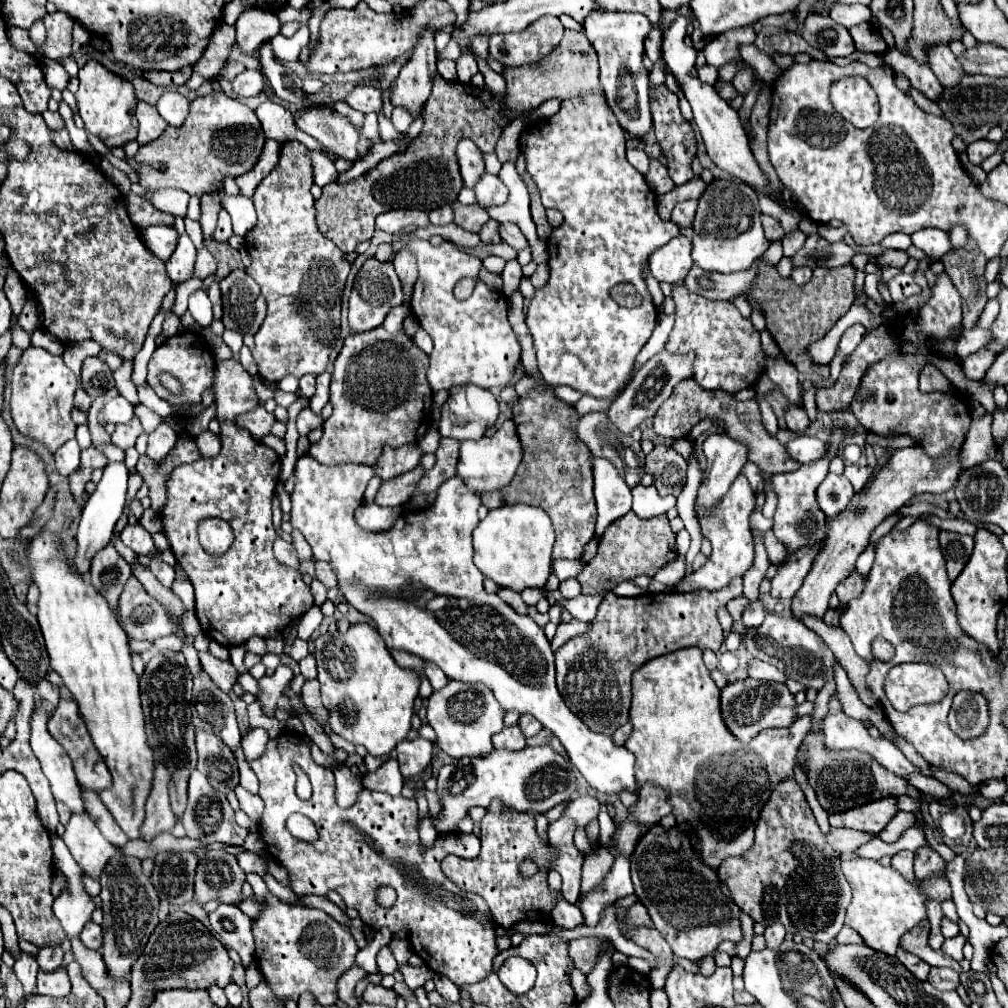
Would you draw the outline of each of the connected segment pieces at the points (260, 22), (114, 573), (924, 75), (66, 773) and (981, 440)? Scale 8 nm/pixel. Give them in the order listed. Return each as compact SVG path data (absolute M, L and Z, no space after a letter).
M247 8L237 20L237 46L241 52L255 52L263 40L271 40L279 34L281 22L275 12L263 8Z
M109 544L101 552L97 552L91 572L89 572L89 582L97 588L97 592L109 602L111 610L117 614L119 612L119 596L131 578L131 566L125 562L125 558Z
M889 48L885 54L885 64L889 68L893 68L895 72L901 72L909 78L911 86L917 88L923 96L927 96L929 100L937 100L943 92L939 80L935 78L935 74L931 72L931 68L927 64L919 64L915 60L911 60L911 56L903 56L897 48Z
M37 706L31 716L31 748L41 762L43 774L51 782L53 796L65 802L71 812L83 812L85 808L81 800L81 790L71 760L61 744L47 732L47 720L49 712Z
M985 412L985 416L975 418L971 422L967 440L959 454L959 462L961 468L967 470L995 458L995 454L997 454L997 446L991 440L991 412Z

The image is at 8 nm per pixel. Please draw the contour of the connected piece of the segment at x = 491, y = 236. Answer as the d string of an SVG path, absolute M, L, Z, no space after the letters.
M489 220L489 222L481 228L479 236L481 236L481 242L485 242L485 244L501 242L501 238L499 238L499 234L497 234L497 222L495 222L495 220Z

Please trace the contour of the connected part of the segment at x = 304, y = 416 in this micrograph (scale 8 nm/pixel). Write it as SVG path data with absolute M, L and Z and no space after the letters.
M309 408L301 410L301 412L299 412L299 416L296 418L296 427L301 436L307 436L311 430L319 428L321 424L323 424L321 414L315 414L315 412L313 412L313 410L309 410Z

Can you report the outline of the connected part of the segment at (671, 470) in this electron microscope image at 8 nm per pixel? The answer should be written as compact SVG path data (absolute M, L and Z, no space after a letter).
M657 444L647 454L645 472L653 476L659 496L679 496L685 484L685 458L671 446Z

